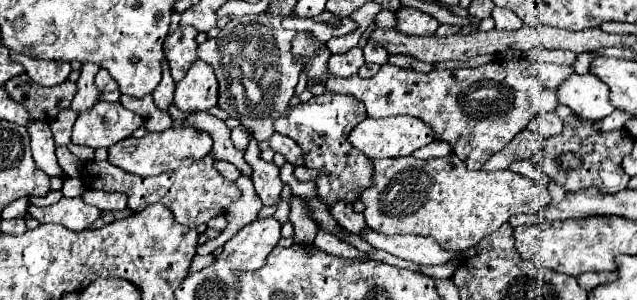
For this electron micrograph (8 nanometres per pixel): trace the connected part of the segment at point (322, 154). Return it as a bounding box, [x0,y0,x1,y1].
[273,91,373,207]

